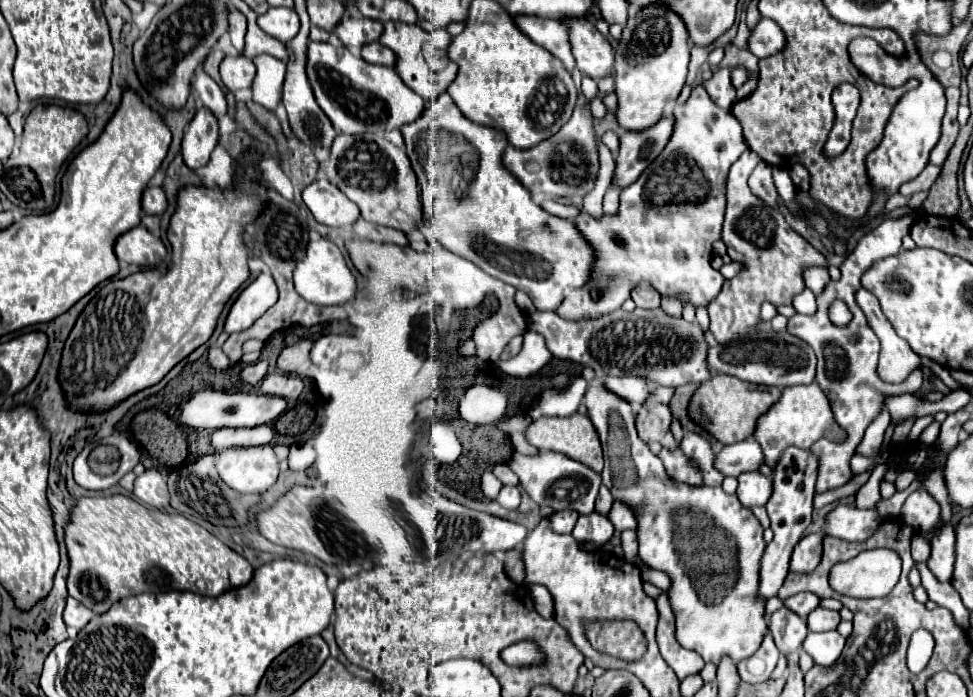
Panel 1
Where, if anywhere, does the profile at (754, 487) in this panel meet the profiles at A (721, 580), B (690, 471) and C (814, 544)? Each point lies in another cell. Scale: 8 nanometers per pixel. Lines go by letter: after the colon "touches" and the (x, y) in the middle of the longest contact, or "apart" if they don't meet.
A: touches (741, 503)
B: apart
C: apart

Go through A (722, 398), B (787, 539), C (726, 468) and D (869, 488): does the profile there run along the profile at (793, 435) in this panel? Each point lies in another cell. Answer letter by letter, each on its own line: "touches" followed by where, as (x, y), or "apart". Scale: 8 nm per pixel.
A: touches (764, 412)
B: touches (787, 449)
C: touches (759, 446)
D: apart

